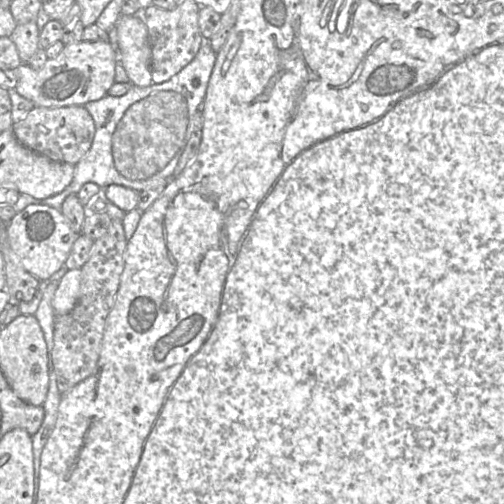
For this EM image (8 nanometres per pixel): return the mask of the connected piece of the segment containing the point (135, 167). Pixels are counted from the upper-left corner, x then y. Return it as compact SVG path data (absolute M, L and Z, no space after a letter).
M204 39L195 58L168 81L147 87L132 85L125 95L113 97L107 94L84 104L94 120L96 131L91 148L75 164L72 182L61 193L44 199L20 193L13 205L15 212L32 204L60 211L65 198L76 195L88 182L102 189L109 185L121 185L135 191L145 191L168 182L175 175L181 153L195 130L196 115L201 111L217 54Z

